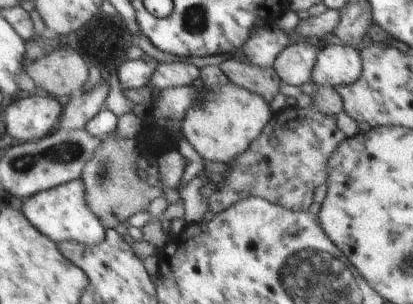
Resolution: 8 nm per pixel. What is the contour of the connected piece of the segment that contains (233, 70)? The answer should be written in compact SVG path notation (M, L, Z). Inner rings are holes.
M230 57L228 60L224 60L219 67L232 83L257 92L268 101L273 100L280 91L281 78L273 66L261 67Z

